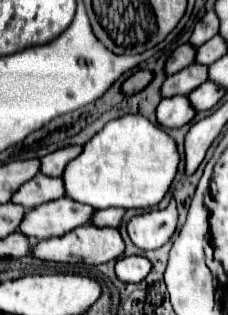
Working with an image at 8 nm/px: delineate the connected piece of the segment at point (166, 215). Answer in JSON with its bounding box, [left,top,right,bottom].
[127,201,177,251]

